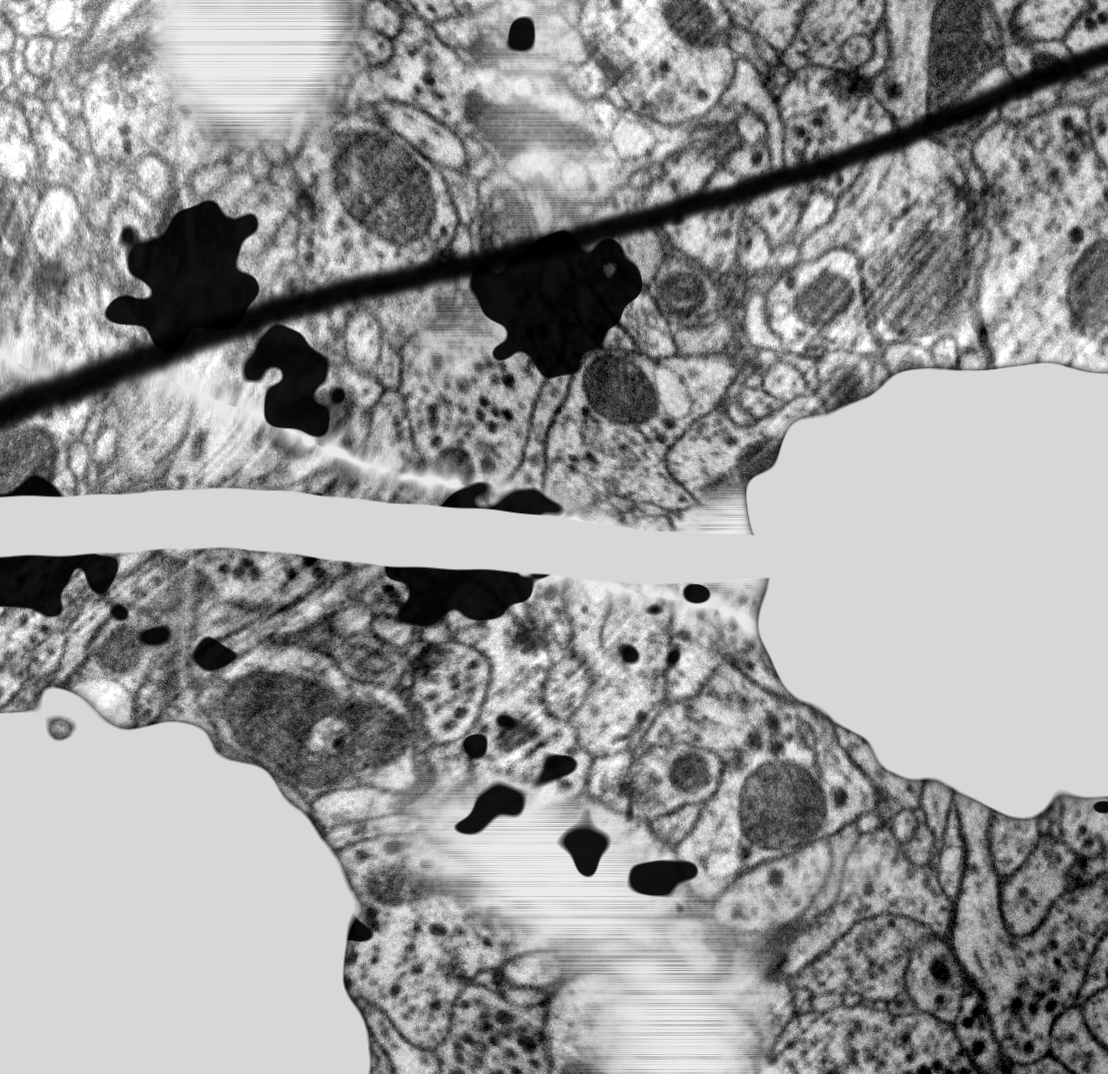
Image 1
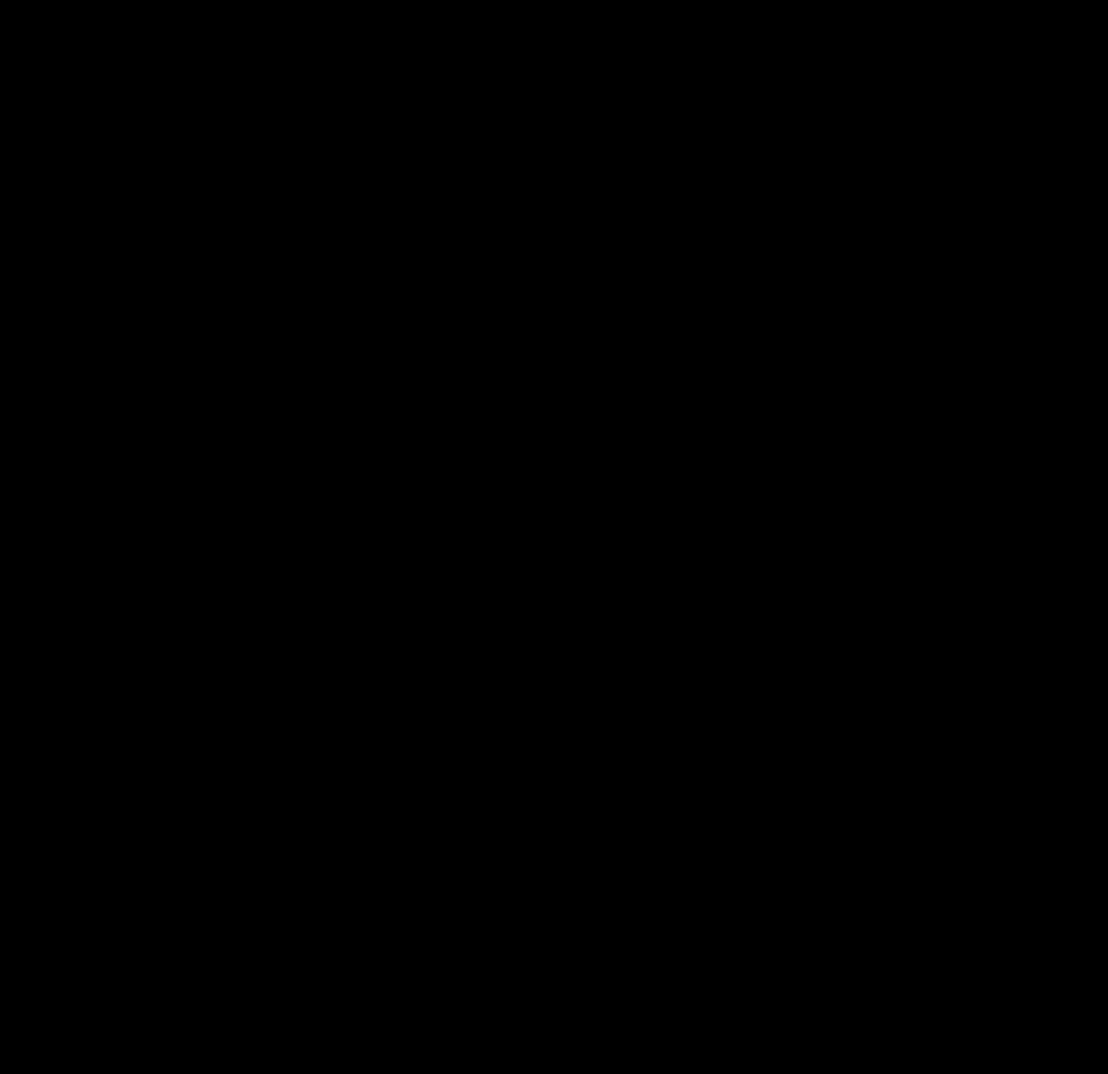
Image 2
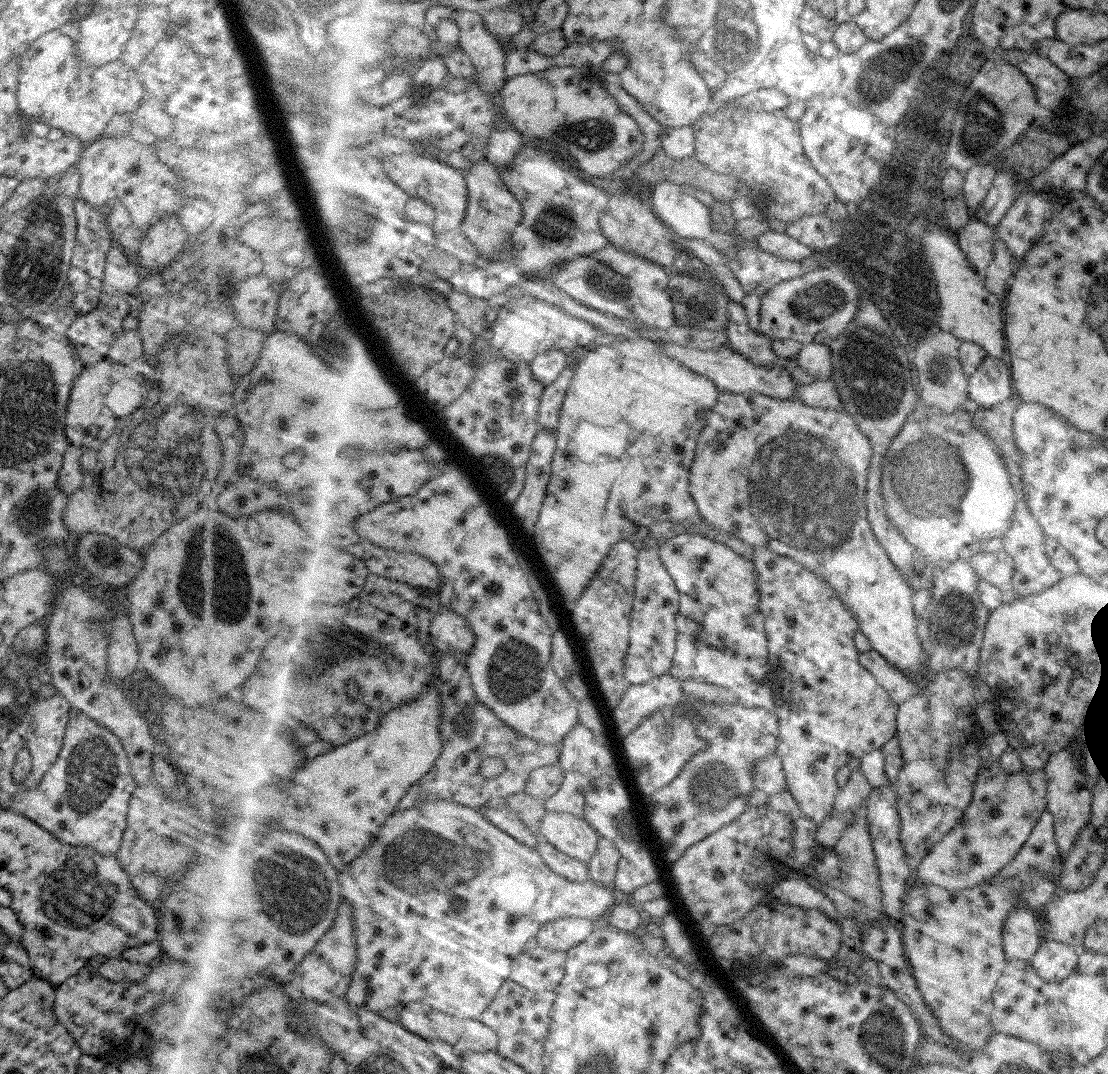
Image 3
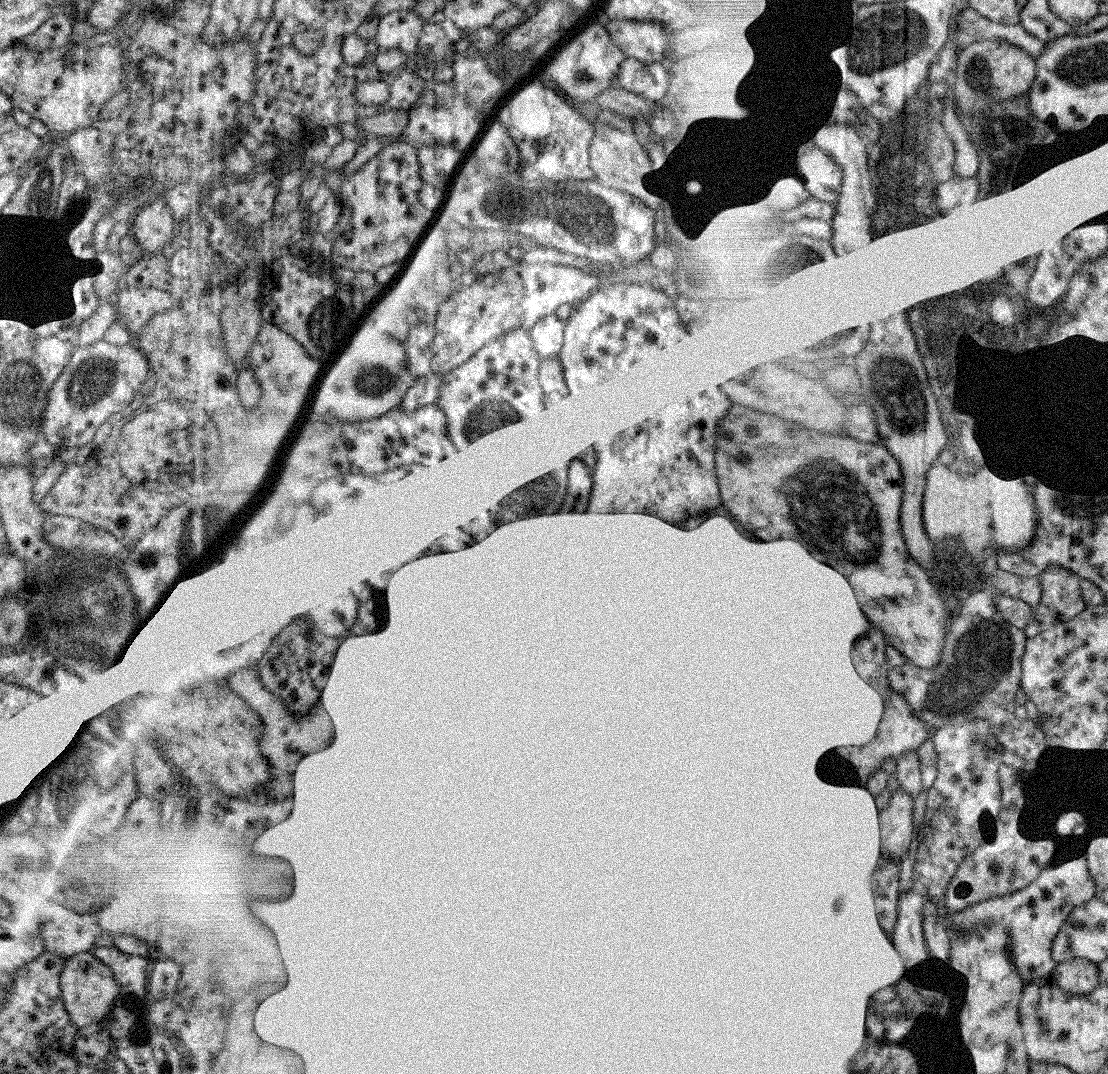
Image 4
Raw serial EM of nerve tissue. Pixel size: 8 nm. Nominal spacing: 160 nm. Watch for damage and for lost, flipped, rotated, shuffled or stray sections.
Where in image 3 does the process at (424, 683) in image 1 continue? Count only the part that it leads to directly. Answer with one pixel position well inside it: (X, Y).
(450, 632)

